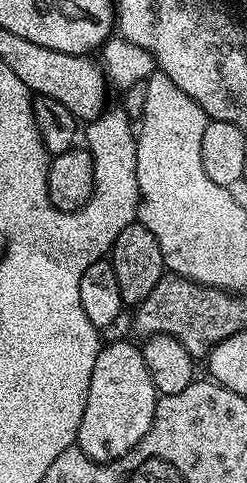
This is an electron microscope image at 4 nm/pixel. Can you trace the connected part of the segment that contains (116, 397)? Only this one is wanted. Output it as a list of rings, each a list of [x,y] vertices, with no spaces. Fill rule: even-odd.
[[[131,341],[100,346],[97,361],[93,361],[93,377],[89,377],[89,393],[85,413],[81,413],[77,445],[98,463],[120,459],[149,433],[155,420],[156,402],[153,377],[149,377],[149,369],[145,369],[142,350]]]

